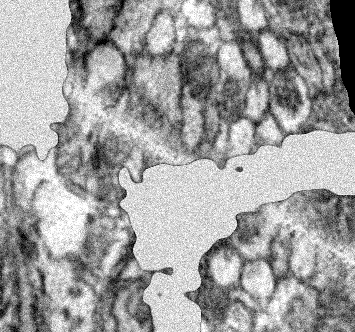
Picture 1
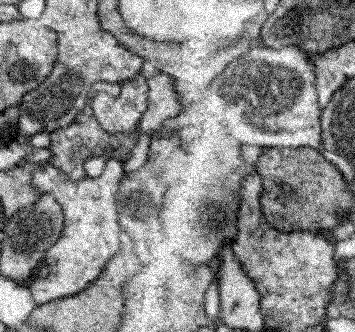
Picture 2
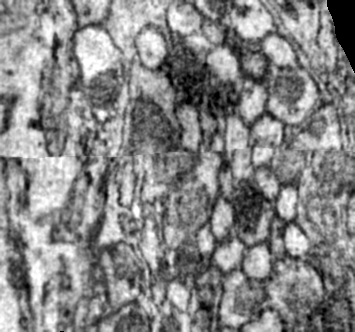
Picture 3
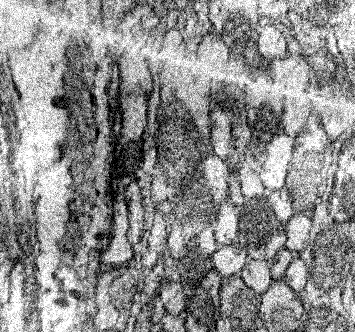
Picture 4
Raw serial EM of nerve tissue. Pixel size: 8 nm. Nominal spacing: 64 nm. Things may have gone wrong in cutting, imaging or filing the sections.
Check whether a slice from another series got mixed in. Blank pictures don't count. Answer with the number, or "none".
2

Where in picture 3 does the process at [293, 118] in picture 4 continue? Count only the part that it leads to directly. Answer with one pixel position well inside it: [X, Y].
[251, 105]

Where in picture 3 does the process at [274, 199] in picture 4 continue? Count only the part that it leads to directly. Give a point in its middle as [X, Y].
[270, 189]

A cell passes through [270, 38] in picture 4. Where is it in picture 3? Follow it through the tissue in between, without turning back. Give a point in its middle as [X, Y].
[252, 22]

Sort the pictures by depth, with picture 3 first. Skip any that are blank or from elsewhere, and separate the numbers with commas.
3, 1, 4

